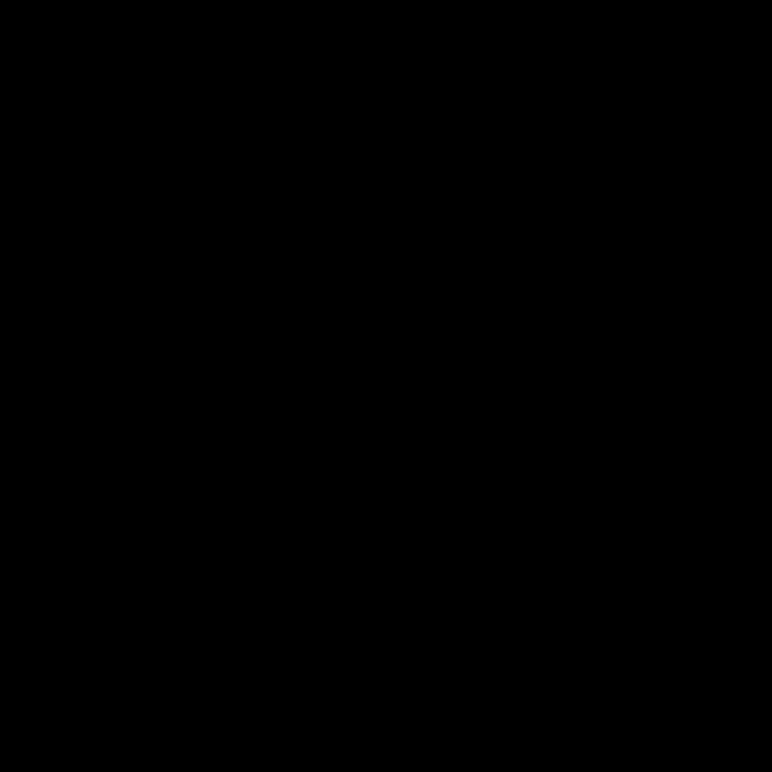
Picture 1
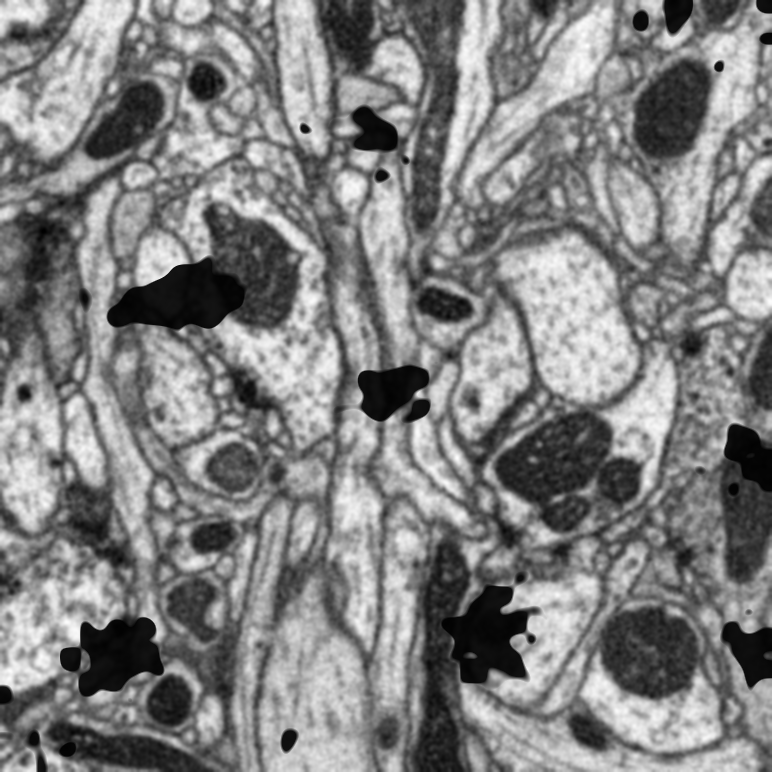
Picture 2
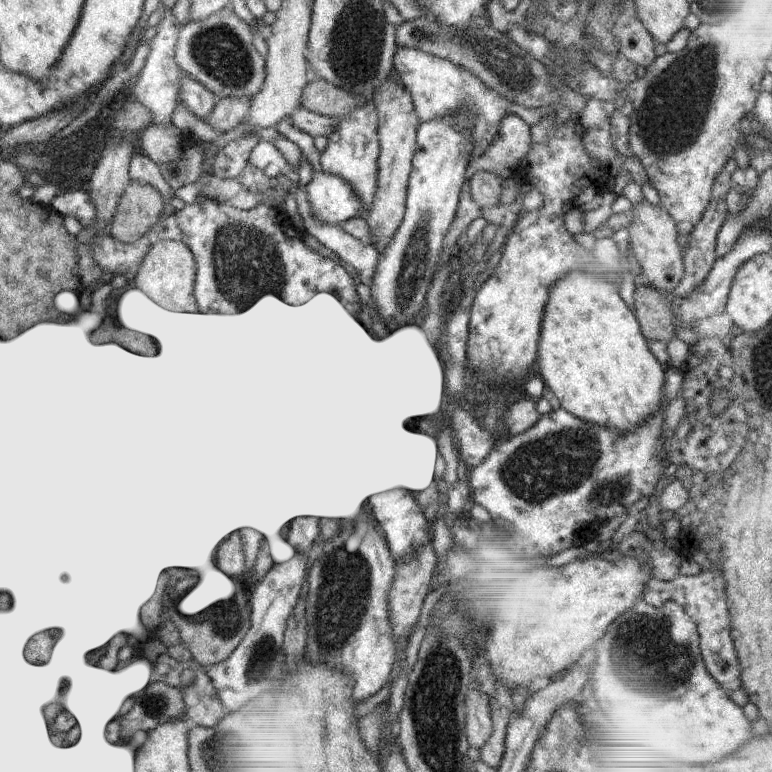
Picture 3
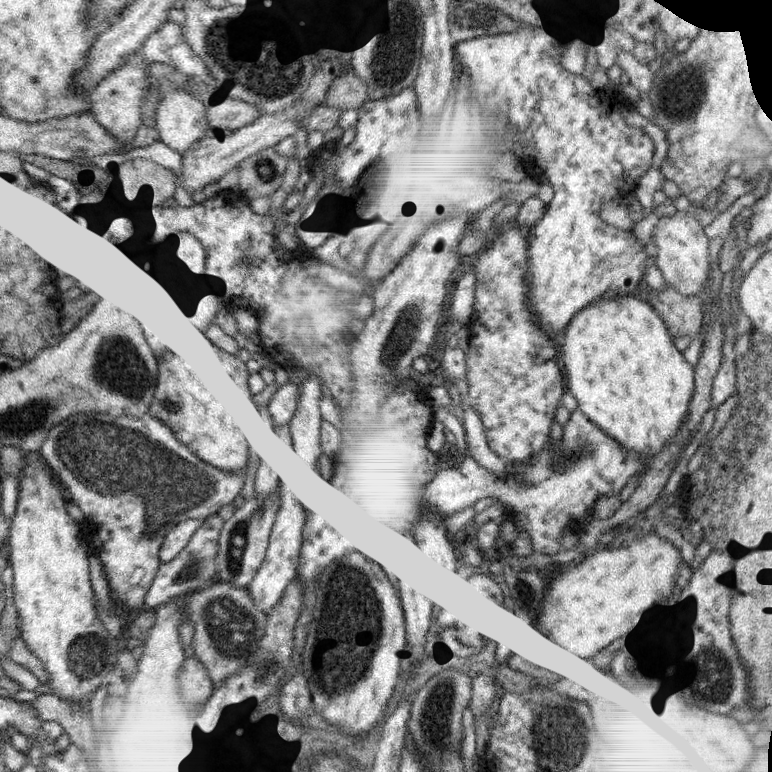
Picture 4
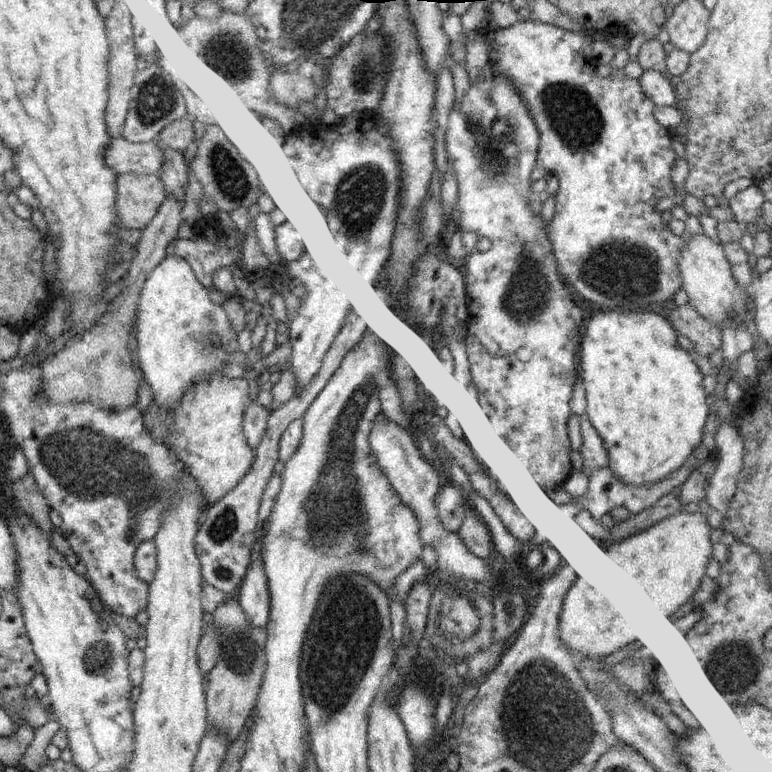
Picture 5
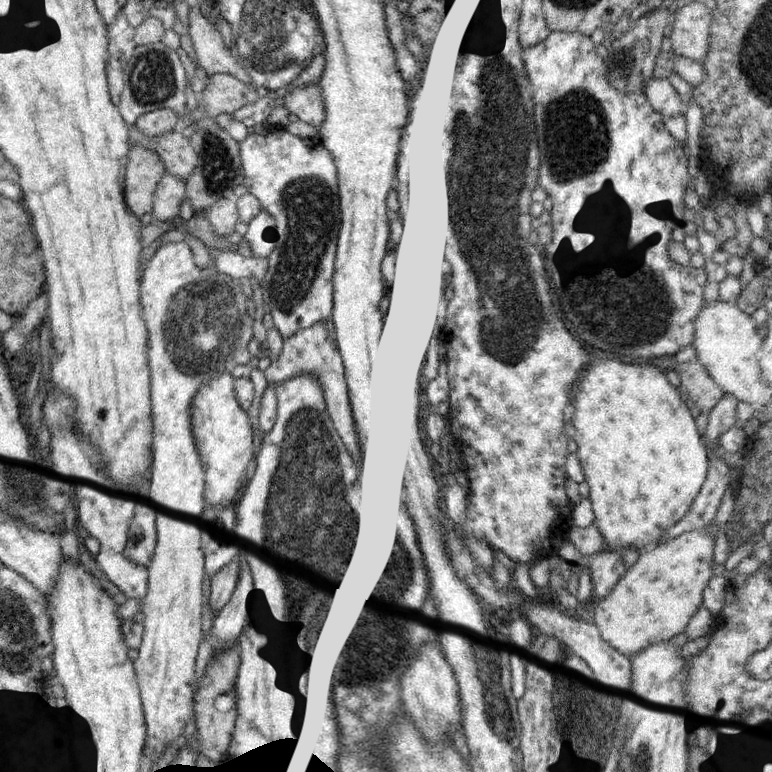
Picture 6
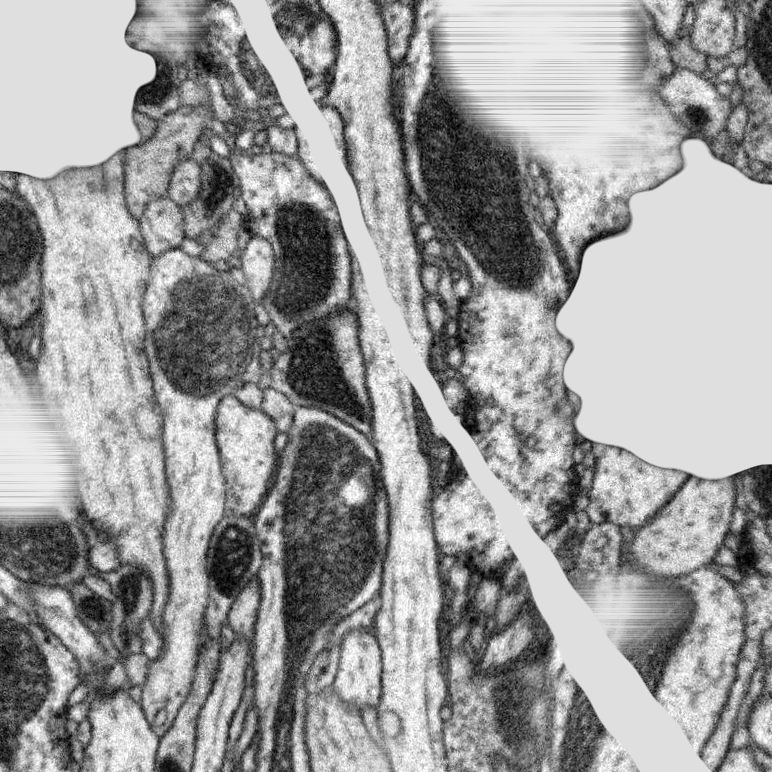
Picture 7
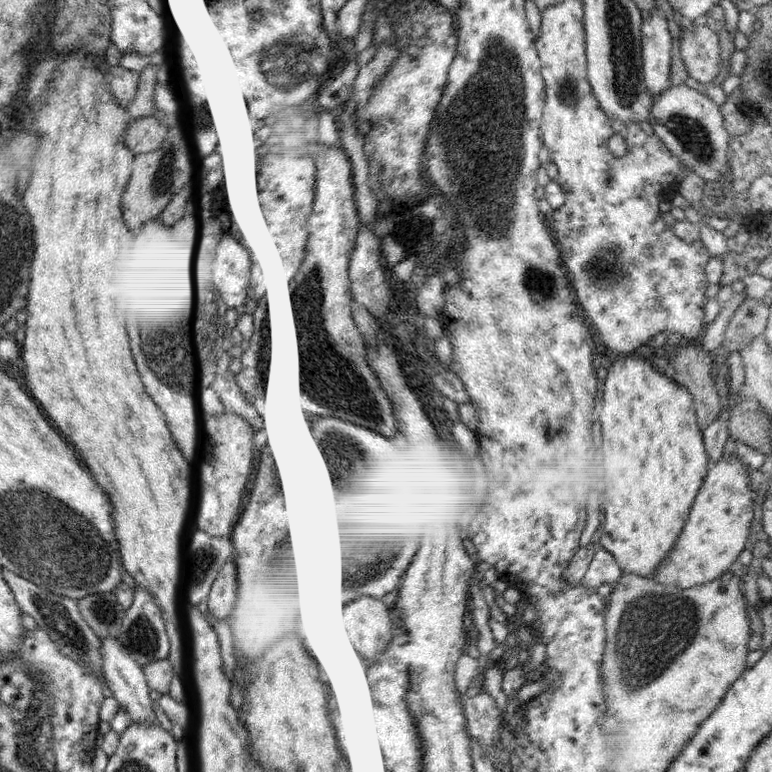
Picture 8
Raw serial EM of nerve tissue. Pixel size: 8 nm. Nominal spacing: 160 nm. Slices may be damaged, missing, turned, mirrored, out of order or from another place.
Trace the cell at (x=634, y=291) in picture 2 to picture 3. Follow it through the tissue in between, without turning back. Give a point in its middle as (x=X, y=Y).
(x=653, y=310)

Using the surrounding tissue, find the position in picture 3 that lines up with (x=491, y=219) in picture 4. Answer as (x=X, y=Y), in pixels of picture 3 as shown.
(x=473, y=219)

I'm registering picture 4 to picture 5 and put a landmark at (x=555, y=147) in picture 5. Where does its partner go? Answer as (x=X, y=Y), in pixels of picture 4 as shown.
(x=549, y=141)

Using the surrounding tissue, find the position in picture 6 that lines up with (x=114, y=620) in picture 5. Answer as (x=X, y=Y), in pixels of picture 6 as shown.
(x=114, y=590)

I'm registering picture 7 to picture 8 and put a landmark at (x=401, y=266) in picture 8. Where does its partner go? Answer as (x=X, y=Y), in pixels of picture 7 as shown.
(x=425, y=287)

